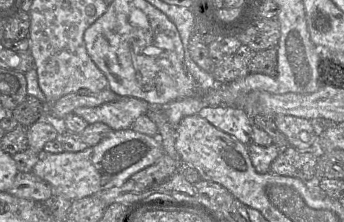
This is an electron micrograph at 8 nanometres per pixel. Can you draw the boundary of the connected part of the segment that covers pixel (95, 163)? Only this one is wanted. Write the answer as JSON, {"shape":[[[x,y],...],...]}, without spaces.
{"shape":[[[132,128],[115,130],[98,144],[80,152],[40,152],[32,173],[49,183],[54,189],[54,194],[63,195],[73,201],[123,185],[132,175],[156,163],[164,154],[158,136],[141,134]]]}

